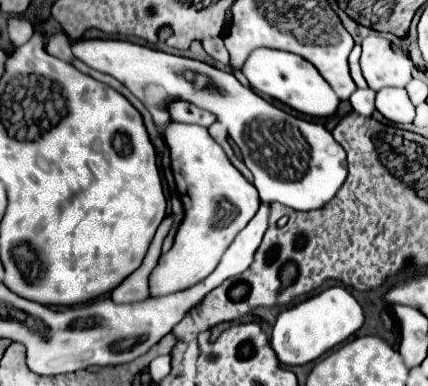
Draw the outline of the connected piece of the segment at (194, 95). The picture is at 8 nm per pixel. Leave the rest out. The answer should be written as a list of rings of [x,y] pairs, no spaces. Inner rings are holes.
[[[77,39],[71,41],[71,51],[95,71],[107,73],[123,83],[153,115],[159,133],[169,123],[169,101],[181,99],[211,111],[217,121],[227,127],[229,137],[239,145],[263,203],[279,201],[297,211],[321,209],[337,195],[347,177],[345,151],[321,123],[311,123],[277,109],[261,99],[251,87],[241,85],[233,73],[223,73],[217,67],[207,67],[203,61],[121,39]]]

